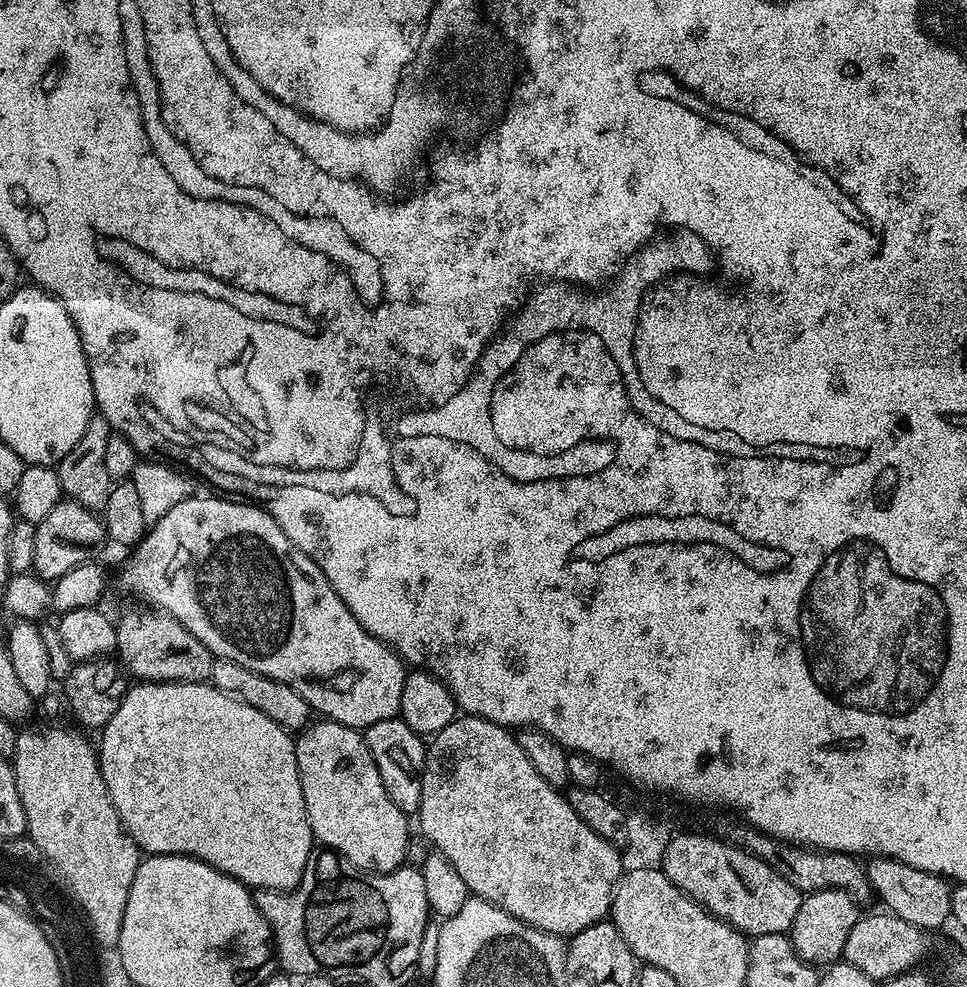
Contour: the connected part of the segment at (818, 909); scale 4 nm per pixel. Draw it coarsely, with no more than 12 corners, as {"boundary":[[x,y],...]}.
{"boundary":[[840,888],[807,893],[790,929],[807,964],[831,966],[860,921]]}

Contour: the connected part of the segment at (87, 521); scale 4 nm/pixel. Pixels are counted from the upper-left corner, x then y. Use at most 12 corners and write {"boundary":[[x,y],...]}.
{"boundary":[[61,499],[36,525],[32,572],[55,582],[106,544],[103,519]]}

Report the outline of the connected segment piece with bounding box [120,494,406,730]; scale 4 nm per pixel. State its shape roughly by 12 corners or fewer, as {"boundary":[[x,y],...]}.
{"boundary":[[192,494],[120,584],[357,730],[405,661],[263,507]]}

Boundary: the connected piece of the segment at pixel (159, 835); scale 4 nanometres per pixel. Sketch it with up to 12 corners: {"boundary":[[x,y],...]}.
{"boundary":[[136,682],[99,736],[137,848],[301,887],[293,733]]}

